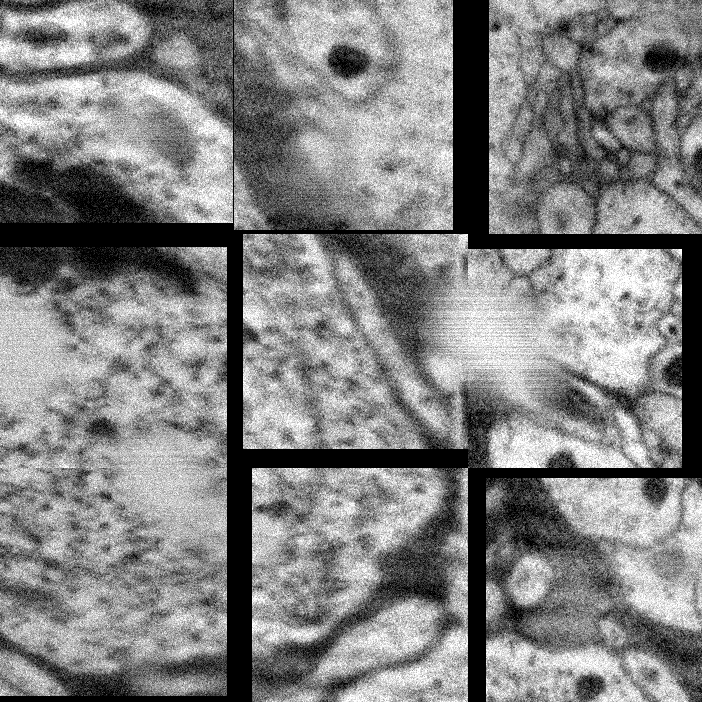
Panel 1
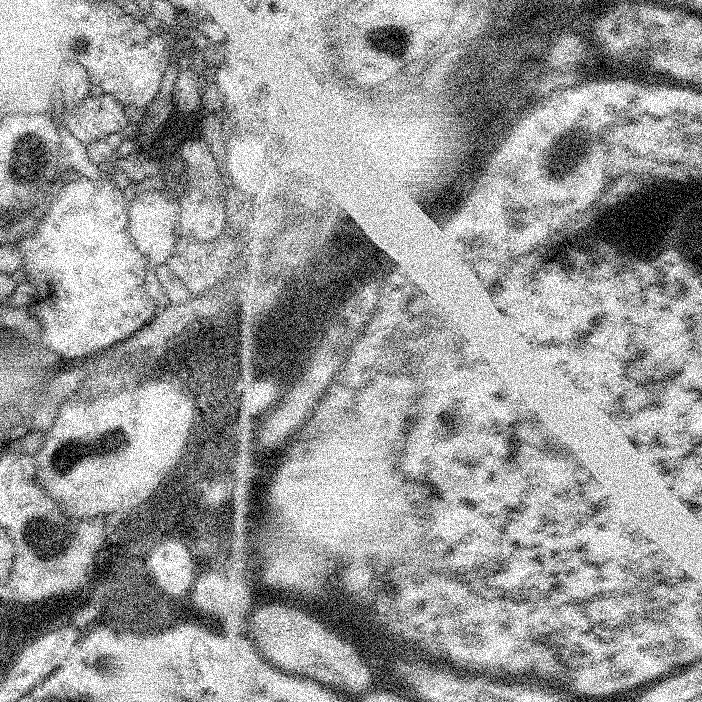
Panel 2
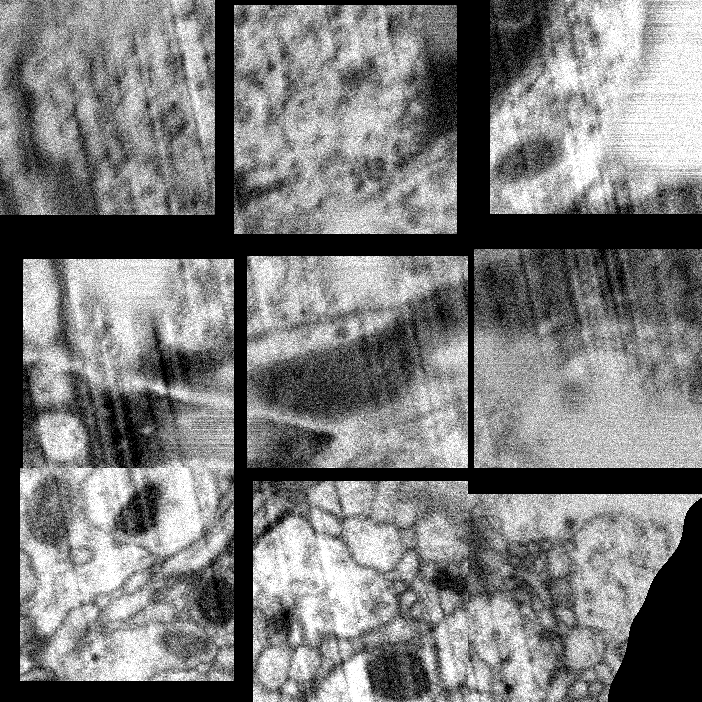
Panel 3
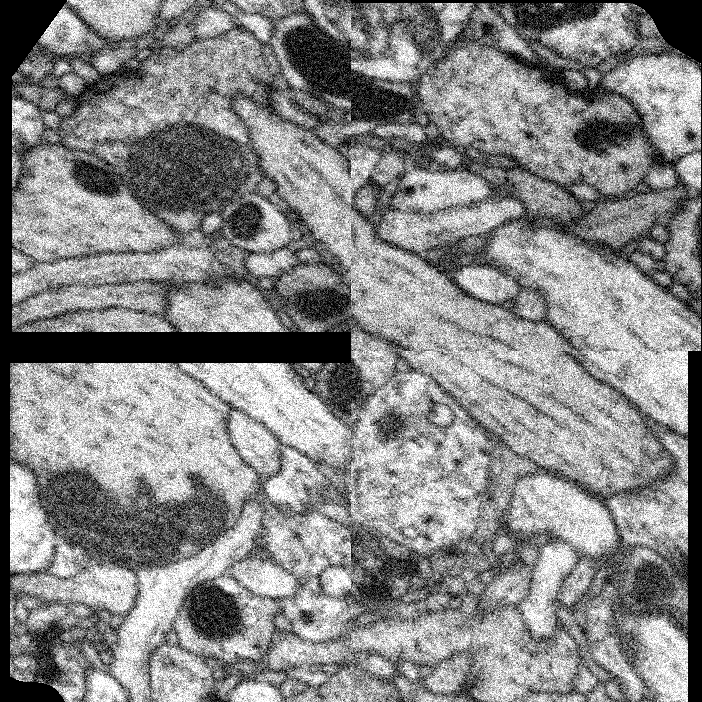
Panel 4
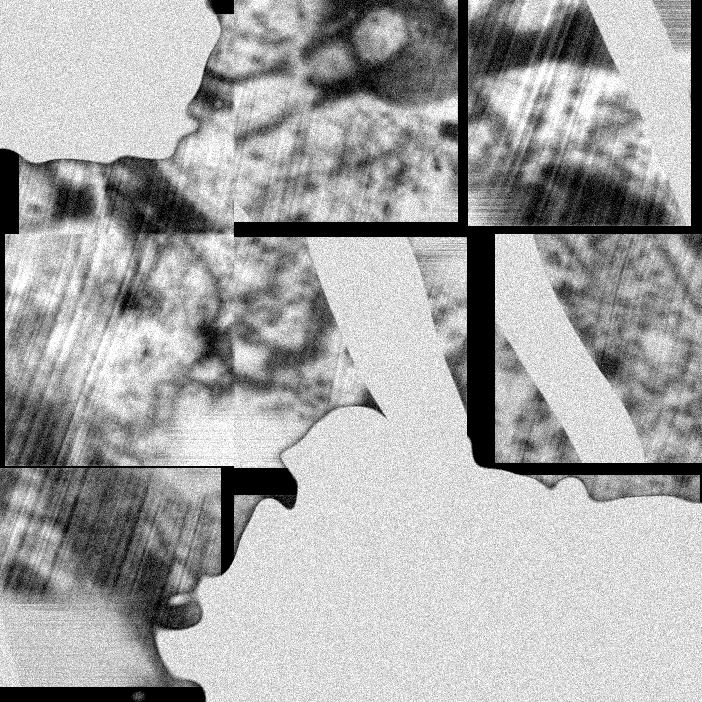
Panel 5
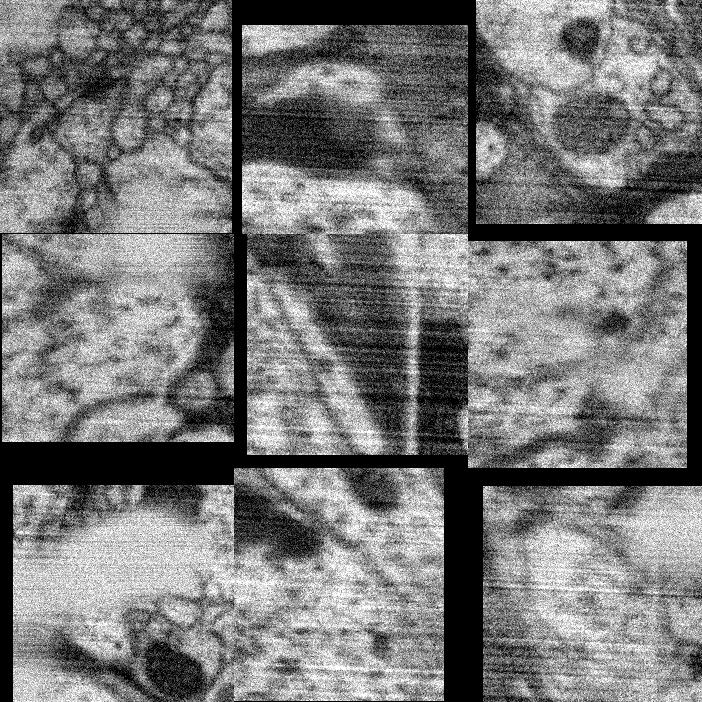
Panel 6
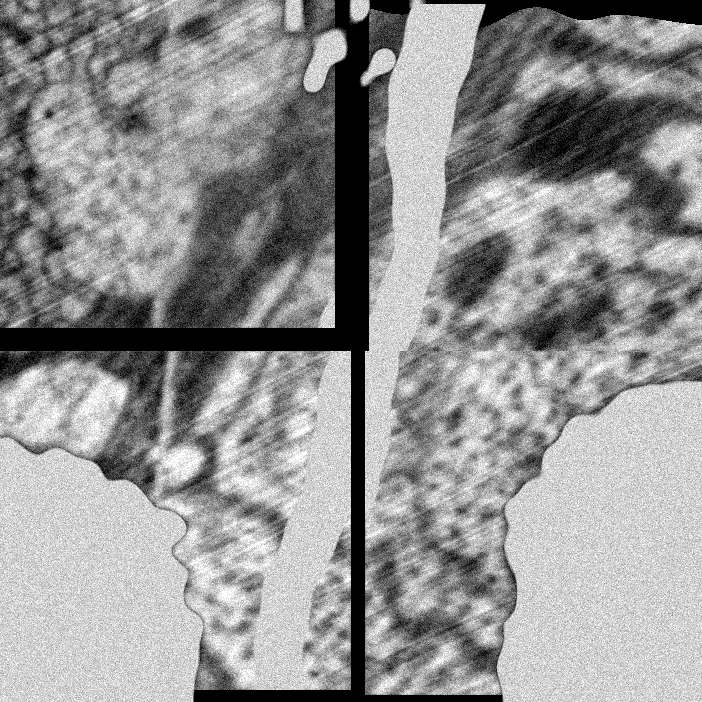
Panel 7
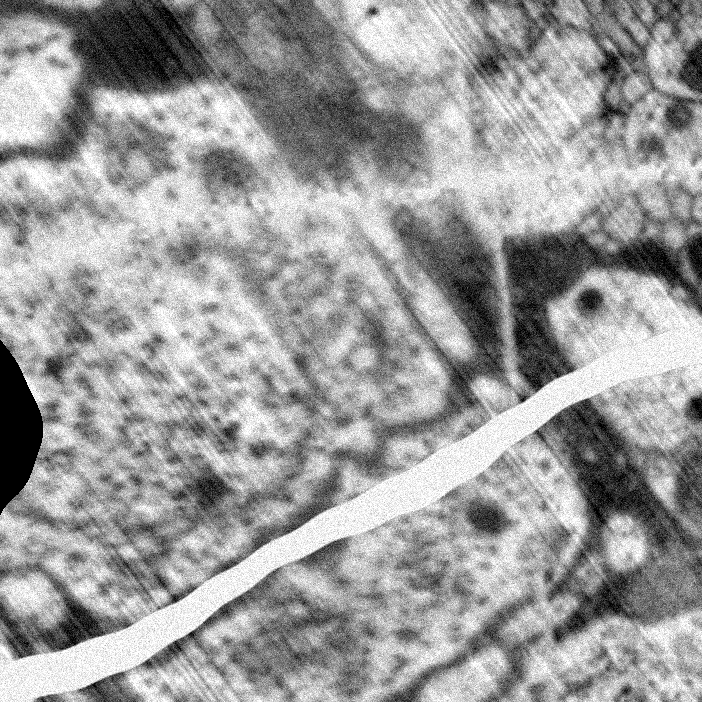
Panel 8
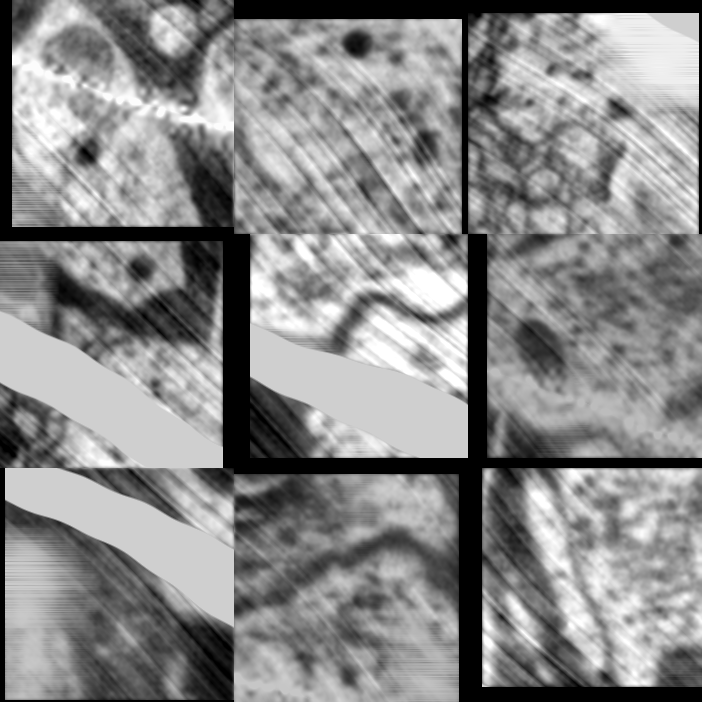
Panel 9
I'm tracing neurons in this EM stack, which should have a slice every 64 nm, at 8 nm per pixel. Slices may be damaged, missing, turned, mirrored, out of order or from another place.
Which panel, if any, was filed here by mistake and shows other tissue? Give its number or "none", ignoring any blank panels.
4

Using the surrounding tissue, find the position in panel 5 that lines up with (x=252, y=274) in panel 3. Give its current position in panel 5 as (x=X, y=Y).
(x=670, y=362)

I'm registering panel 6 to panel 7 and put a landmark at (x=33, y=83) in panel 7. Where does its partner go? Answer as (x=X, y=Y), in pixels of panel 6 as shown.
(x=74, y=139)

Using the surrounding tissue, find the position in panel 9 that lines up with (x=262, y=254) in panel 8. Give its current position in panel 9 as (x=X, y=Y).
(x=699, y=624)

